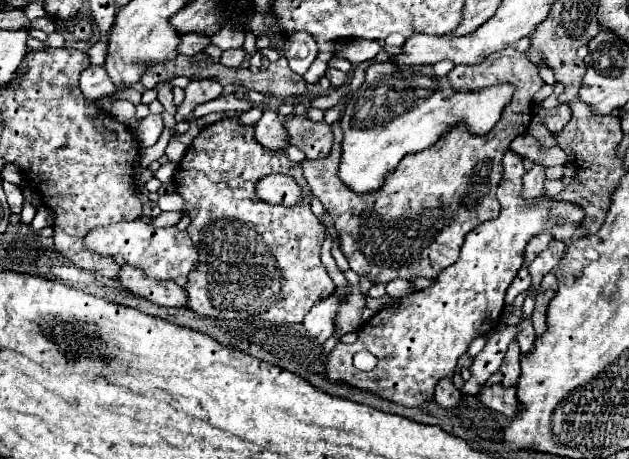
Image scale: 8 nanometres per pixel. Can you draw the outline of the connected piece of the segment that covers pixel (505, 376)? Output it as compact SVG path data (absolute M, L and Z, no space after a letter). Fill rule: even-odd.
M516 340L510 342L504 362L500 366L500 372L502 372L502 386L506 386L506 388L516 386L516 382L520 378L520 348L518 348Z

